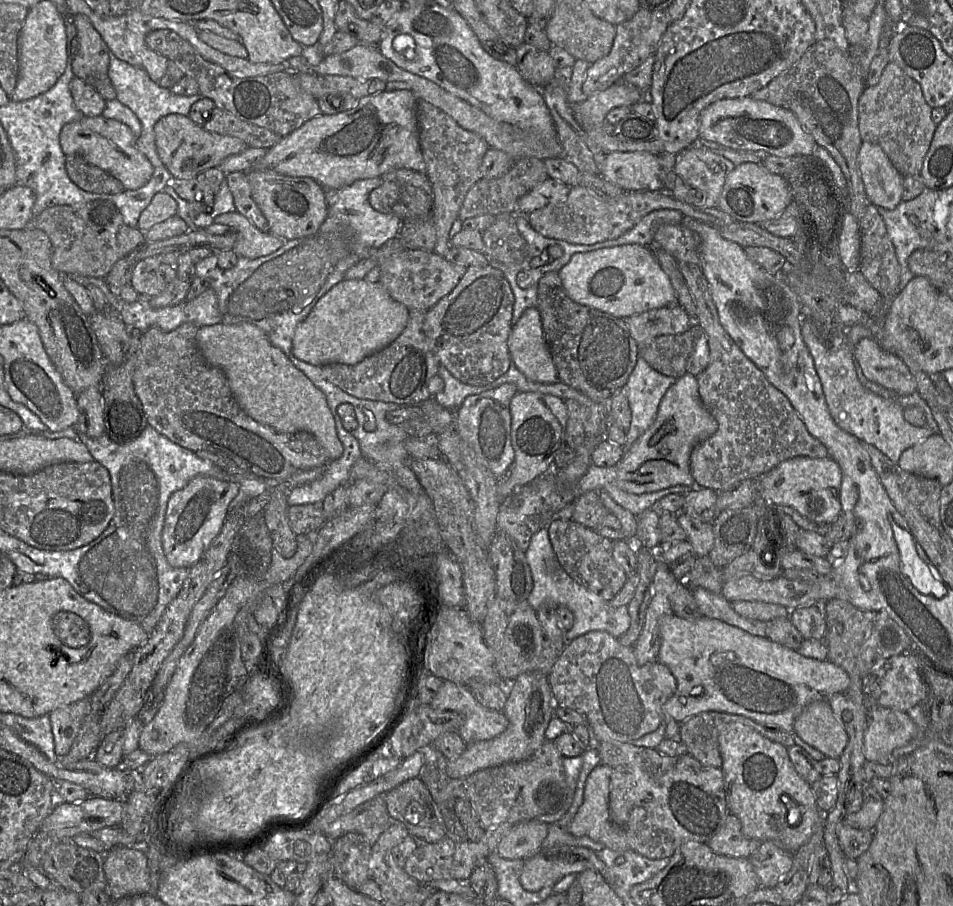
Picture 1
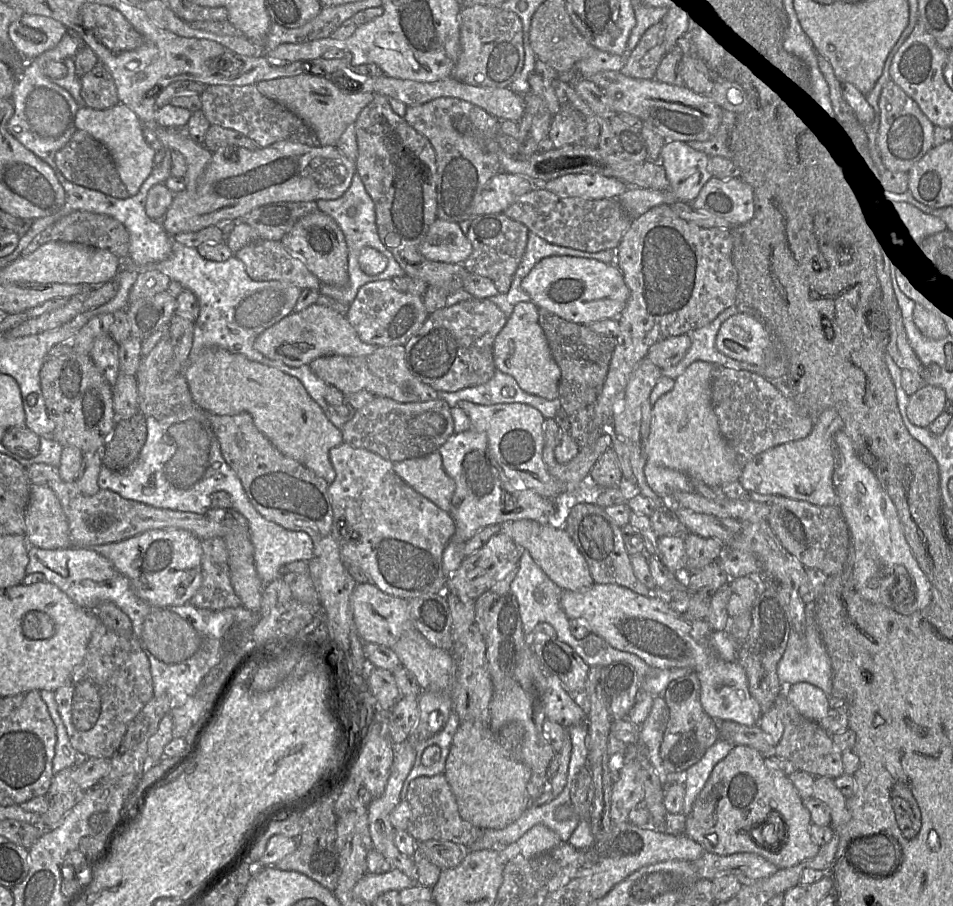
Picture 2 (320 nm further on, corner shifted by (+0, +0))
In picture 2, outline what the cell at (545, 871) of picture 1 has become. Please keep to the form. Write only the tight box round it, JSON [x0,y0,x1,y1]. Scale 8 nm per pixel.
[498,824,562,864]

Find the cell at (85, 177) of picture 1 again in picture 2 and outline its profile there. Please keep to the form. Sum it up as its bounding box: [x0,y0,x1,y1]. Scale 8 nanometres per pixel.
[54,130,130,199]

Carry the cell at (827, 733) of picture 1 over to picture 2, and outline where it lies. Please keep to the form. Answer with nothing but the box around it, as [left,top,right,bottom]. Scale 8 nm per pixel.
[785,682,830,723]

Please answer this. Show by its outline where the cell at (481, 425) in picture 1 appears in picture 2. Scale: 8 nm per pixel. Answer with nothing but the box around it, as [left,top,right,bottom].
[437,428,557,542]

